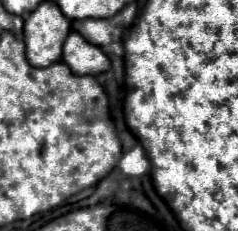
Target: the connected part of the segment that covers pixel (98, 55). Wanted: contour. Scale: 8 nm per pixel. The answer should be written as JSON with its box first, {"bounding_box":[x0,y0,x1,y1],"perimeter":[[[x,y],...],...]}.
{"bounding_box":[64,31,110,75],"perimeter":[[[72,31],[64,43],[64,63],[74,75],[100,75],[110,69],[110,59],[100,47],[86,43],[82,35]]]}

